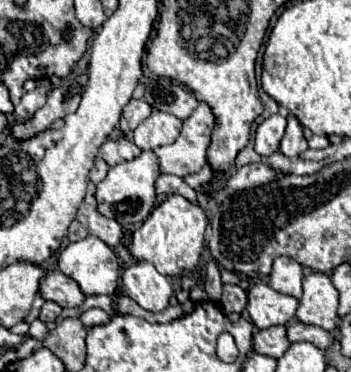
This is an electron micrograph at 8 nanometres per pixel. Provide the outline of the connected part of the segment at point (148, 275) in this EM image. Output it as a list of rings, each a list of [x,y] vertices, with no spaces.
[[[141,261],[123,271],[121,293],[147,311],[163,311],[169,305],[173,289],[165,275],[161,275],[151,263]]]

